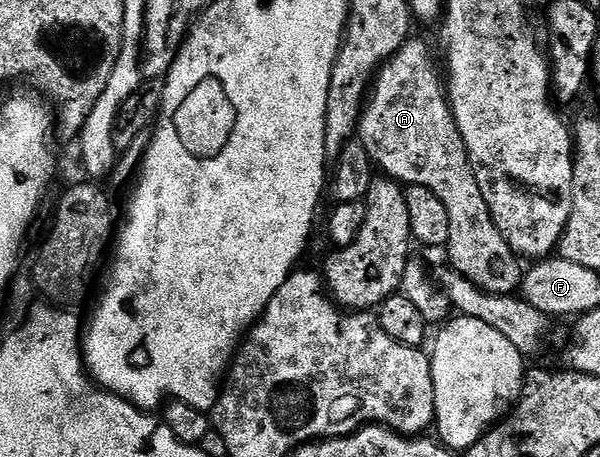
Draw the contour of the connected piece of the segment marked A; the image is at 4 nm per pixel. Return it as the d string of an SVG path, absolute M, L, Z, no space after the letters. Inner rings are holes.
M418 36L408 38L403 47L391 55L374 75L369 97L359 116L357 141L364 146L370 161L378 169L379 166L383 169L380 171L386 177L407 186L422 184L429 188L429 192L433 192L433 196L437 196L437 200L441 200L445 212L449 214L449 240L445 253L451 257L450 265L460 276L469 279L478 290L486 290L489 294L514 295L520 289L520 259L491 219L485 196L481 196L481 188L467 159L465 140L461 140L461 132L451 115L444 79L440 71L439 74L435 71L430 48Z

